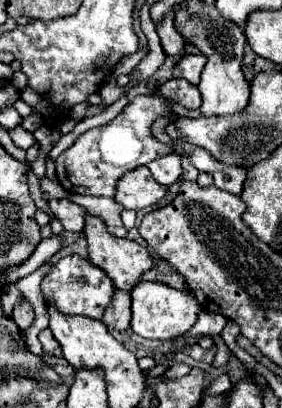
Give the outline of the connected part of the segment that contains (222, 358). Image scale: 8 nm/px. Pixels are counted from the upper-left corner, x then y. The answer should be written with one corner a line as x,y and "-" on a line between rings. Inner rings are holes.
220,334
212,336
212,340
220,340
220,344
216,344
218,352
216,352
216,358
214,358
214,366
218,368
218,366
224,366
224,364
228,362
228,356
230,356
230,350
228,350
228,346
224,344
224,340
222,340
222,336
220,336

